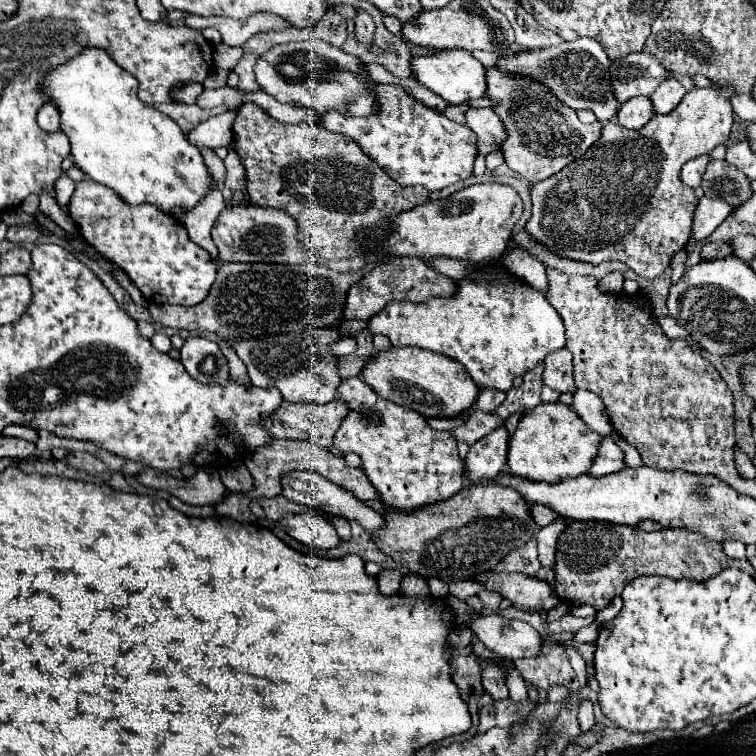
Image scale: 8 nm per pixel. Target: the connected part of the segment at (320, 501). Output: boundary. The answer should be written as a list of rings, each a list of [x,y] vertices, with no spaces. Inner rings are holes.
[[[293,470],[289,474],[285,474],[285,478],[281,478],[281,486],[283,486],[283,496],[291,502],[297,502],[297,504],[305,504],[305,506],[313,506],[317,510],[323,510],[323,512],[331,512],[331,514],[337,514],[337,516],[347,516],[347,518],[353,518],[357,522],[361,522],[361,526],[365,526],[367,532],[375,534],[379,530],[385,528],[385,520],[381,514],[377,514],[375,510],[371,510],[369,506],[361,504],[351,492],[335,486],[333,482],[325,480],[323,476],[319,476],[317,472],[301,472],[301,470]]]

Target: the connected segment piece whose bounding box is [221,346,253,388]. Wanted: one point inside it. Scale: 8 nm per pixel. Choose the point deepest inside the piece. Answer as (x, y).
(238, 373)

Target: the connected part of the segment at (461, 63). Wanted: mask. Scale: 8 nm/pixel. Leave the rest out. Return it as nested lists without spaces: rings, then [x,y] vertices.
[[[453,48],[425,56],[411,56],[409,68],[423,86],[445,98],[449,104],[463,104],[467,100],[485,96],[485,68],[471,52]]]

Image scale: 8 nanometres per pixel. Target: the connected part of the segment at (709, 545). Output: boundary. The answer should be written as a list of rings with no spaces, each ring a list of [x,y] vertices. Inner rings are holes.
[[[571,522],[565,534],[559,538],[557,544],[557,566],[555,566],[555,580],[557,580],[557,596],[565,600],[571,606],[577,604],[589,604],[595,610],[603,610],[611,604],[615,596],[619,596],[625,586],[637,578],[637,576],[667,576],[673,580],[689,578],[689,580],[709,580],[717,576],[721,570],[727,568],[739,568],[749,570],[747,560],[731,560],[723,550],[721,544],[705,540],[701,534],[689,532],[689,530],[659,530],[659,532],[639,532],[633,526],[617,526],[609,522]]]

